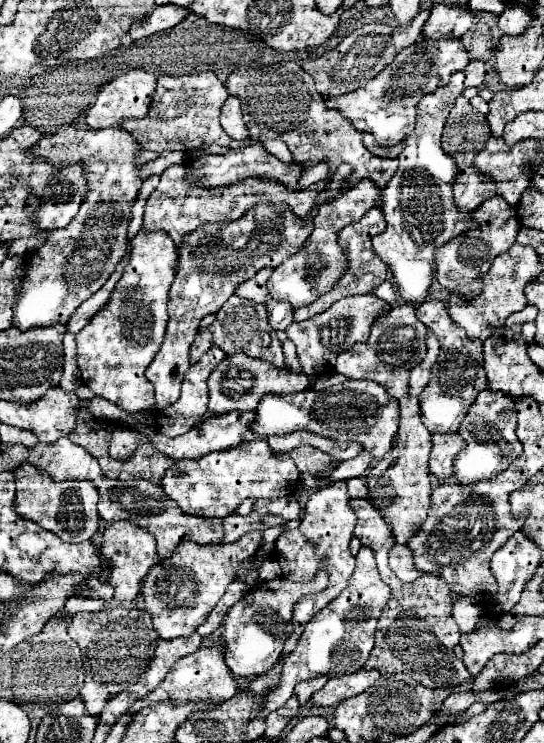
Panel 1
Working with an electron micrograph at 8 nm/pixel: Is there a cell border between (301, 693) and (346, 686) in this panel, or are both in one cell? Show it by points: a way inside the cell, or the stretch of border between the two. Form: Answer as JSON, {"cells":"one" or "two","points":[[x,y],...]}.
{"cells":"two","points":[[310,705],[312,696],[318,690],[321,690],[326,685],[326,682],[328,682],[329,678]]}

